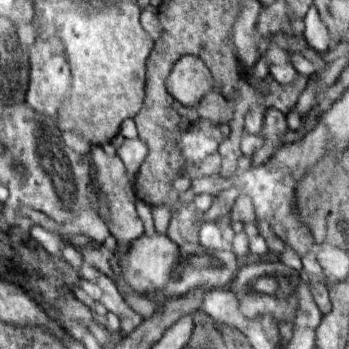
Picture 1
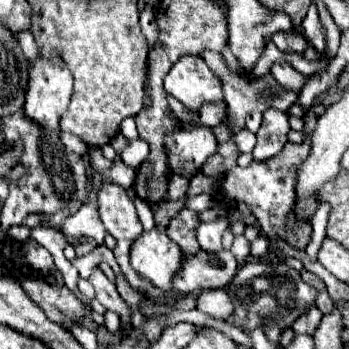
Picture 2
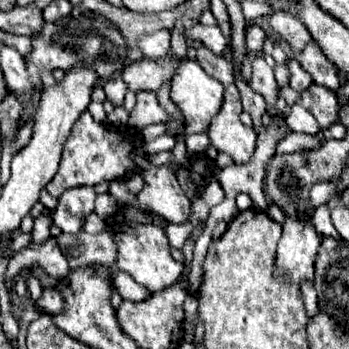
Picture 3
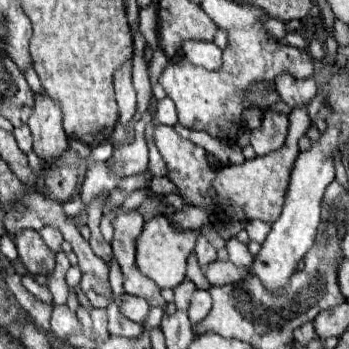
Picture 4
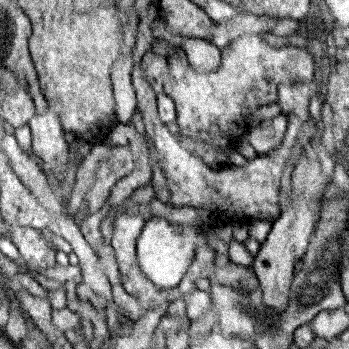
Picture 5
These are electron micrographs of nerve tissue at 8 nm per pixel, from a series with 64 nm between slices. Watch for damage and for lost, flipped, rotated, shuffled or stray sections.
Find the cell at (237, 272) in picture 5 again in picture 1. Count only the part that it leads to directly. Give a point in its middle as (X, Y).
(197, 266)

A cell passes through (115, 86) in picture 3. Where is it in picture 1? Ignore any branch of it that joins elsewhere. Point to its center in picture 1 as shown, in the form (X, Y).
(240, 244)

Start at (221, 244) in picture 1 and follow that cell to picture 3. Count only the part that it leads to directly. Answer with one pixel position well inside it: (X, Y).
(147, 111)

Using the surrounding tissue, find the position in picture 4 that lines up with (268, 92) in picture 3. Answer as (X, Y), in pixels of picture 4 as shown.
(88, 265)

